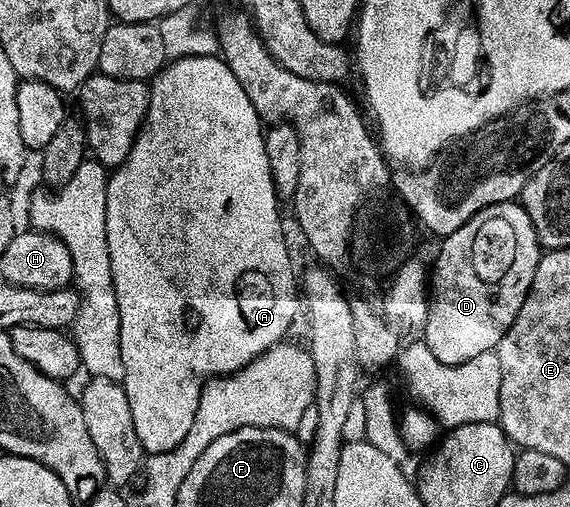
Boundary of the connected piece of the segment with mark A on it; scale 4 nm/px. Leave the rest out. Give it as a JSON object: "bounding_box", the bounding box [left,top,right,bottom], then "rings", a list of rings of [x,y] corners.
{"bounding_box":[107,55,301,456],"rings":[[[213,55],[209,57],[193,57],[192,59],[176,59],[155,76],[153,82],[150,84],[150,89],[151,104],[147,110],[147,120],[143,123],[137,141],[133,145],[133,153],[129,153],[125,165],[118,167],[114,174],[110,176],[107,185],[107,236],[109,237],[109,257],[113,261],[113,285],[117,289],[117,309],[121,309],[122,384],[123,388],[127,390],[127,396],[129,397],[129,409],[133,409],[133,425],[137,429],[137,437],[141,441],[143,450],[148,456],[167,455],[169,452],[178,449],[181,445],[181,441],[185,441],[185,437],[189,437],[189,429],[193,429],[193,421],[197,421],[197,409],[201,405],[201,393],[204,387],[213,379],[224,379],[226,375],[236,375],[238,371],[245,369],[253,361],[260,359],[266,351],[284,342],[284,340],[290,336],[287,334],[290,333],[291,326],[295,323],[295,318],[297,318],[298,315],[300,318],[301,315],[301,287],[297,282],[297,271],[295,275],[295,267],[291,264],[291,251],[287,248],[287,235],[283,232],[283,219],[279,216],[281,200],[278,193],[275,192],[273,173],[269,169],[269,153],[267,152],[265,124],[263,120],[260,119],[257,109],[253,109],[253,101],[249,101],[245,89],[241,89],[241,81],[237,81],[237,77],[233,77],[233,69],[229,69],[229,65],[224,63],[222,58]]]}

